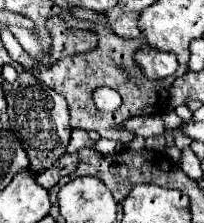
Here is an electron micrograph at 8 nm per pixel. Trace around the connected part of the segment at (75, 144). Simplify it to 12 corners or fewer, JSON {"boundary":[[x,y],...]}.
{"boundary":[[72,130],[66,154],[94,148],[86,130]]}

